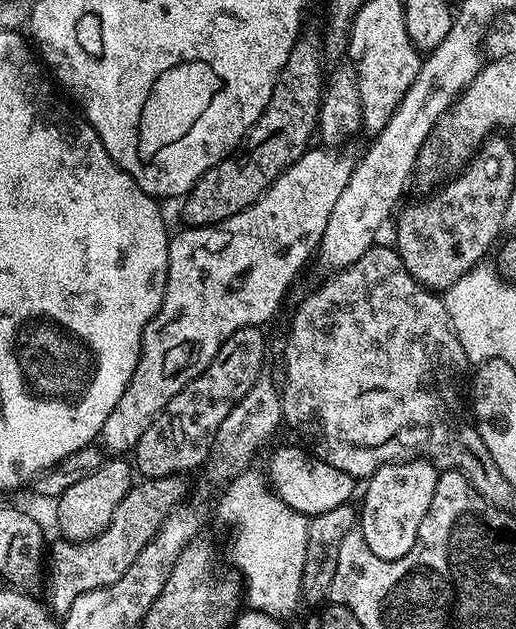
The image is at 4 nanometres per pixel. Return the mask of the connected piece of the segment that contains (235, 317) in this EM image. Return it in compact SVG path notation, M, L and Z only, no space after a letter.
M322 146L308 147L307 151L297 162L289 165L283 173L269 185L267 191L254 200L248 208L241 210L237 214L233 214L233 218L229 218L220 224L211 224L208 228L184 227L184 232L179 232L170 237L167 245L167 285L165 286L165 294L163 301L159 307L159 312L145 326L143 331L143 350L139 354L139 361L133 370L133 378L129 378L129 386L125 386L125 394L121 394L121 398L117 398L117 406L113 406L109 418L105 418L105 426L101 433L101 441L108 448L111 454L127 454L137 446L137 442L141 442L141 434L145 434L145 430L149 430L149 426L158 418L167 403L173 399L181 389L189 382L193 382L193 378L197 378L209 366L209 362L215 360L217 350L221 350L221 346L228 338L237 330L241 330L245 326L263 326L266 320L271 320L275 316L275 311L279 308L279 303L283 300L283 295L287 292L287 287L295 280L295 275L302 270L307 264L310 256L316 255L321 238L325 234L325 225L329 223L329 214L333 214L333 206L337 202L337 198L341 198L341 190L345 190L345 186L351 177L352 165L346 164L345 161L339 160L340 153L335 150L328 150Z

